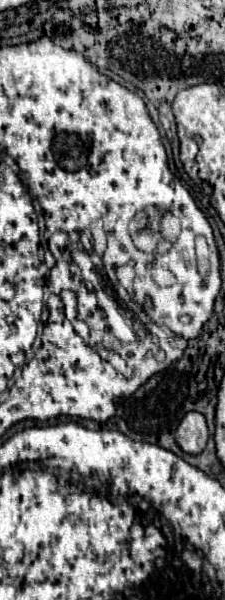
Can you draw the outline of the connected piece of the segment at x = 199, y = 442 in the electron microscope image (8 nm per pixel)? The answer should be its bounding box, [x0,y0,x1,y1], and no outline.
[175,411,209,455]

